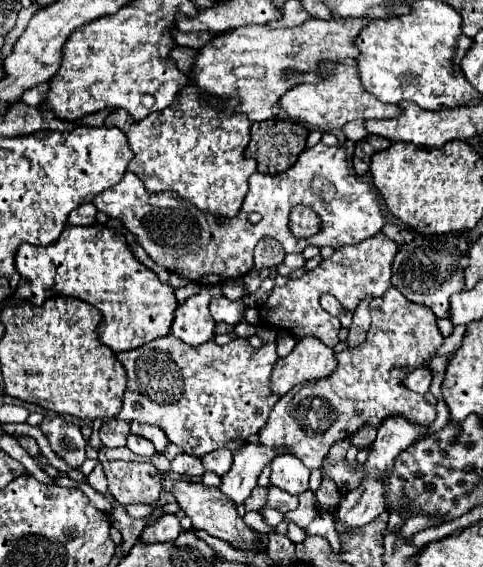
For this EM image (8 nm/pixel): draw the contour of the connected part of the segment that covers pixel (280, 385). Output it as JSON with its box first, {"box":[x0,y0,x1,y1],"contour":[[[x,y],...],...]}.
{"box":[271,338,337,396],"contour":[[[303,338],[289,356],[277,360],[271,376],[271,388],[277,396],[283,396],[297,384],[307,384],[329,376],[335,366],[337,360],[331,348],[317,338]]]}

